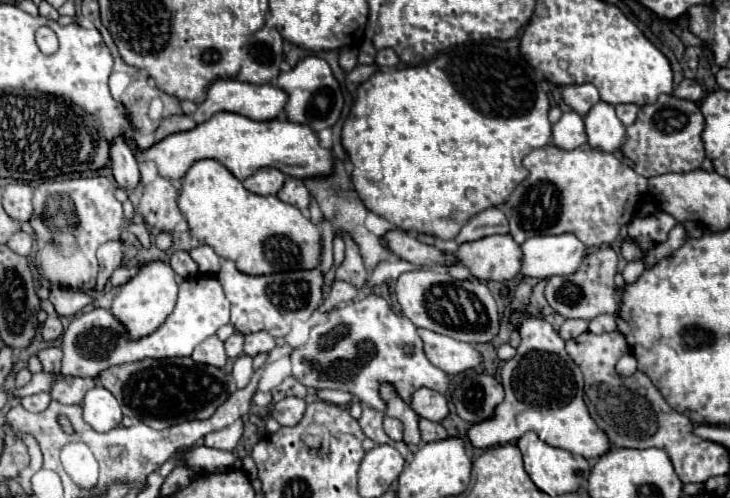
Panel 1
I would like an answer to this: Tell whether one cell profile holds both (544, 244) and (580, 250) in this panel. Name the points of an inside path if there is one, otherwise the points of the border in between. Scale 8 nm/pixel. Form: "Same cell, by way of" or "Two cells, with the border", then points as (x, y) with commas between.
Same cell, by way of (569, 262)

